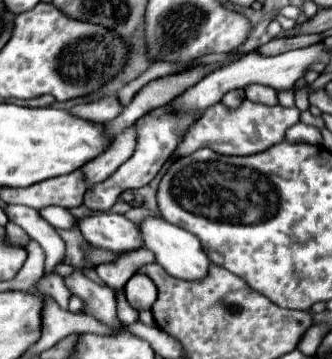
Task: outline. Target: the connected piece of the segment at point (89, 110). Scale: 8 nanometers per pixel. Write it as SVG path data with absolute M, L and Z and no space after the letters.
M115 94L103 96L99 100L93 102L85 102L85 104L77 104L71 108L71 114L89 120L89 122L97 122L97 124L105 124L113 118L117 118L121 114L123 106L119 102L119 98Z

